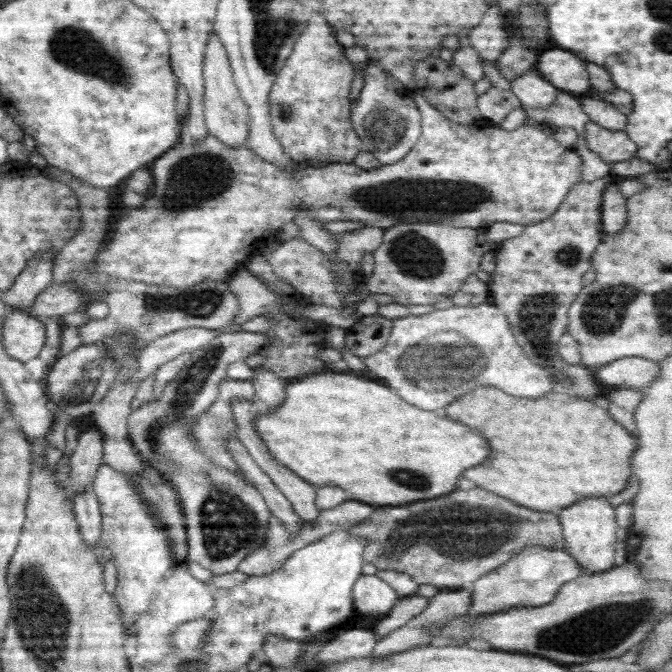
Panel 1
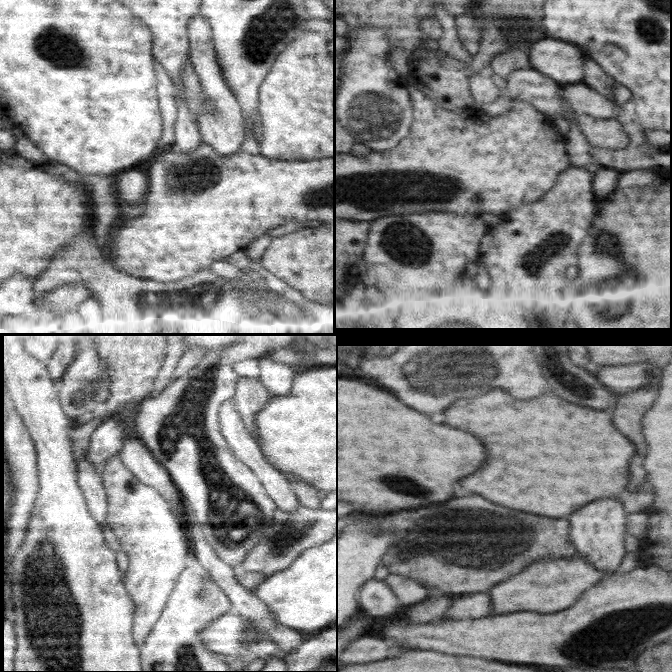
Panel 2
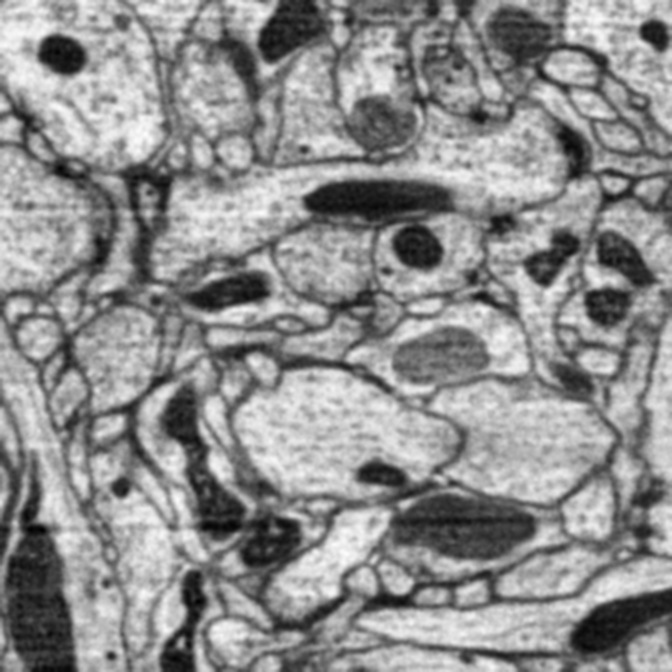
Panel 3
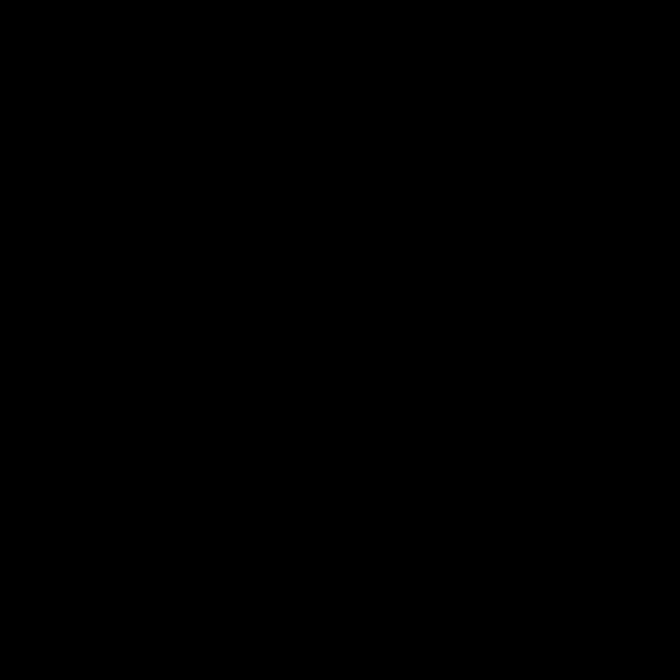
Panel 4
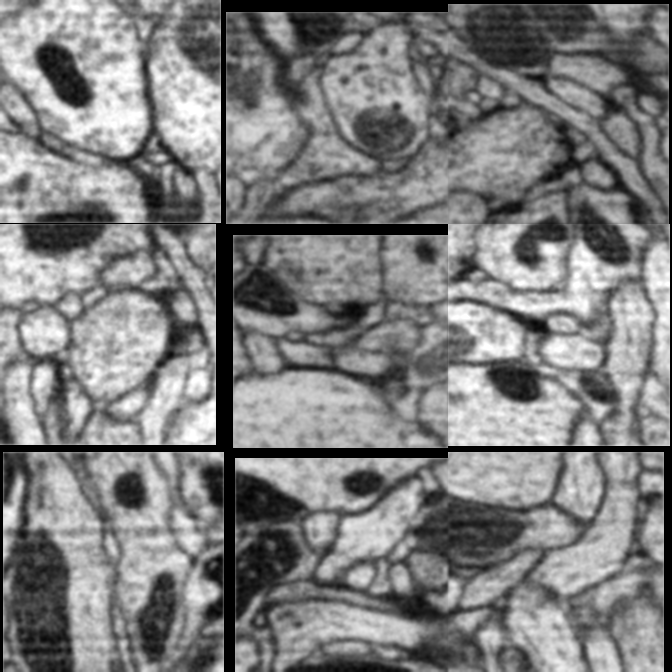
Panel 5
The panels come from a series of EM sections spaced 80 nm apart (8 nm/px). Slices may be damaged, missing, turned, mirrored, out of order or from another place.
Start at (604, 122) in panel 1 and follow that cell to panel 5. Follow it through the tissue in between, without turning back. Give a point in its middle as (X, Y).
(571, 93)

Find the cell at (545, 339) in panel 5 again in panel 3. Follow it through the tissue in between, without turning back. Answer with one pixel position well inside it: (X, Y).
(600, 361)

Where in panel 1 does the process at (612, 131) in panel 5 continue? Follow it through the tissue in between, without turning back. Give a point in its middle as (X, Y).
(610, 145)

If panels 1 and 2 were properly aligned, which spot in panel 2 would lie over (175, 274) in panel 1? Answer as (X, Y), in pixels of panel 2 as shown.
(164, 271)

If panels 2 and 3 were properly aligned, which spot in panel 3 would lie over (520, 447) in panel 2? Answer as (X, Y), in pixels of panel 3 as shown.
(511, 438)

